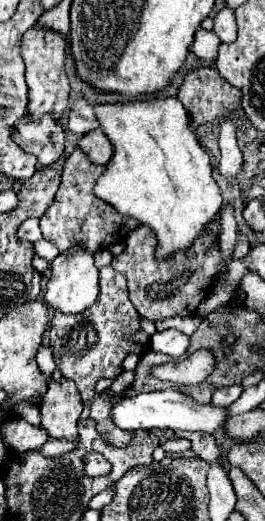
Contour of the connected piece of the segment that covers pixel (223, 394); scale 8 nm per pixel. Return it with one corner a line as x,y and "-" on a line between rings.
229,386
229,388
219,388
213,392
213,400
211,406
229,406
231,402
235,402
239,398
239,394
243,392
243,388
237,386

